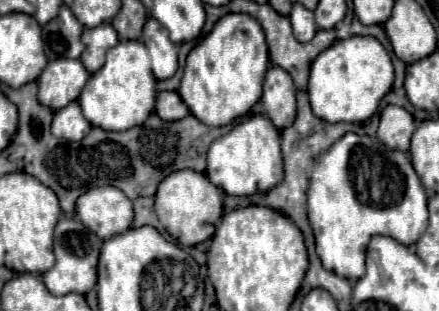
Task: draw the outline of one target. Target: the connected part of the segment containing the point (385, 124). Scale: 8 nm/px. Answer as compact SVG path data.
M387 105L381 113L377 137L385 147L397 151L409 151L409 141L415 131L415 119L409 111L397 105Z

